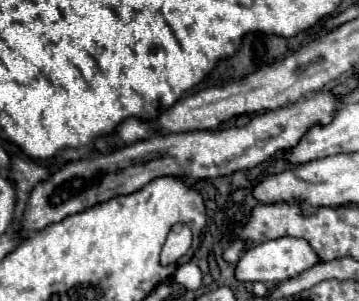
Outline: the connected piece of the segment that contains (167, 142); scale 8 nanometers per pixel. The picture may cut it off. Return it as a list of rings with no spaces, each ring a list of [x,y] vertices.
[[[318,93],[304,103],[294,103],[290,107],[280,107],[256,115],[246,127],[220,129],[220,131],[192,131],[174,133],[162,137],[150,137],[146,141],[134,143],[130,147],[116,149],[106,155],[96,155],[92,159],[66,163],[46,181],[38,183],[28,201],[24,215],[20,219],[20,233],[36,233],[52,223],[62,221],[68,215],[80,213],[100,201],[116,195],[128,195],[142,189],[156,177],[162,175],[186,175],[188,179],[212,179],[220,175],[230,175],[238,169],[250,169],[276,151],[288,149],[300,141],[308,127],[314,123],[330,123],[336,111],[338,99],[330,93]]]

